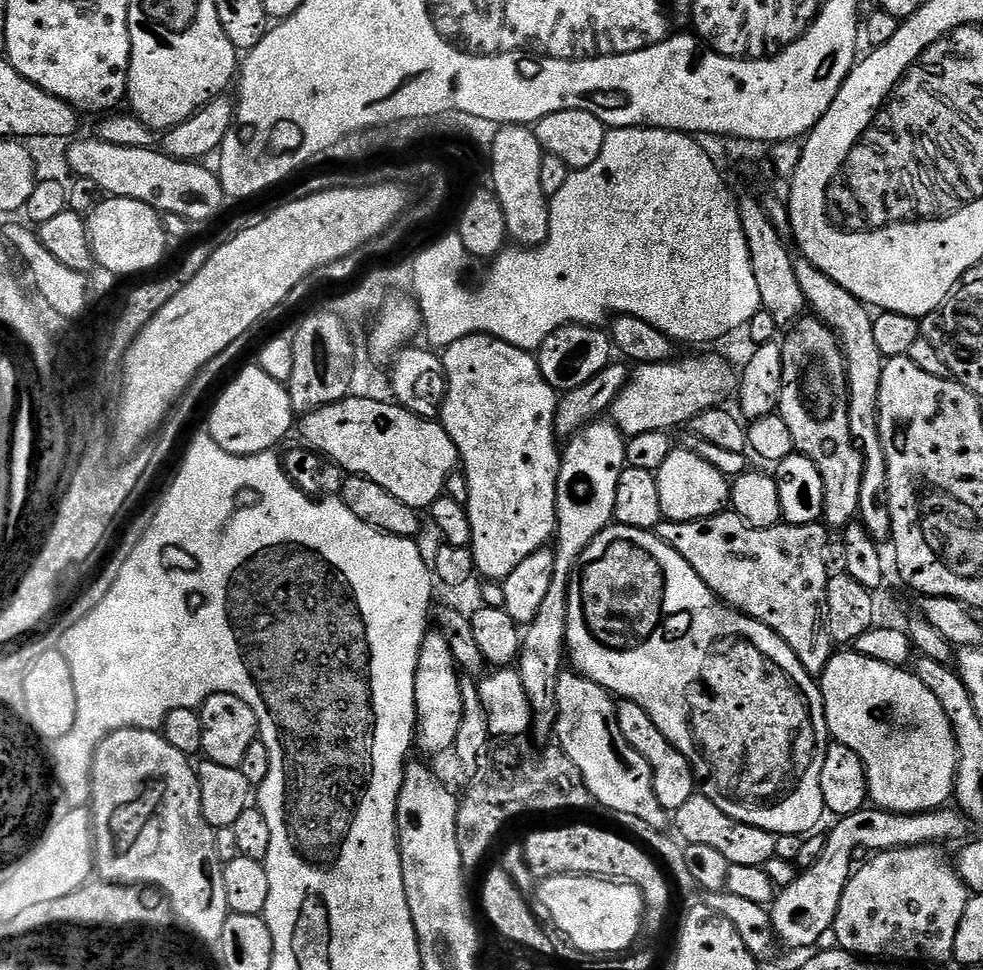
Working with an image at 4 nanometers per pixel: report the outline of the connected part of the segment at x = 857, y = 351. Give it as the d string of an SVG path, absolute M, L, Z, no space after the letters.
M803 258L793 259L794 274L798 276L798 286L802 286L804 303L811 315L821 320L836 336L840 348L844 351L844 361L848 371L848 417L850 434L858 442L861 456L864 457L862 470L862 498L860 499L859 523L877 544L884 546L891 541L892 523L888 509L888 475L886 474L886 456L878 434L878 390L882 382L882 370L885 358L880 355L874 342L873 313L854 294L842 290L822 270L818 270L810 261Z

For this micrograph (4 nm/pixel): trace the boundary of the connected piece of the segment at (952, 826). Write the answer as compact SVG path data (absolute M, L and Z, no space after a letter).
M865 806L859 808L854 814L841 816L835 821L836 825L832 828L832 833L824 840L822 854L814 862L814 866L803 869L797 875L790 886L779 889L776 899L770 905L772 914L772 929L776 932L776 939L781 945L788 948L812 948L815 949L820 939L826 937L832 931L832 923L838 914L838 902L842 902L842 894L846 890L848 880L854 871L854 863L851 854L858 847L864 847L869 854L877 852L889 852L891 848L913 848L923 844L943 845L943 840L956 840L964 832L966 820L955 807L945 806L936 808L933 812L891 812L885 808L875 806Z

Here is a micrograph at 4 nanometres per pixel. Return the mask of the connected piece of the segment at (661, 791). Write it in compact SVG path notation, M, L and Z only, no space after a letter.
M620 700L616 705L616 717L618 718L618 730L622 730L622 738L646 758L648 765L652 767L652 781L654 782L654 795L658 802L670 814L684 805L688 799L698 792L698 776L695 776L694 766L690 763L680 751L668 741L666 734L654 726L650 714L638 706L638 702L629 700Z

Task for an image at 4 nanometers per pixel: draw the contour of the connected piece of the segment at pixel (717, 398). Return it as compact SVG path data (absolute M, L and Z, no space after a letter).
M688 356L685 358L681 364L676 364L677 362L640 362L635 365L634 371L631 373L630 379L626 387L618 394L618 398L611 406L610 409L610 419L621 432L624 433L625 437L637 436L638 434L646 434L647 432L668 432L676 428L679 424L684 424L684 426L691 425L692 420L698 415L702 414L702 410L710 410L717 406L723 405L724 400L733 399L734 393L738 388L738 372L737 369L732 369L732 364L724 356Z

